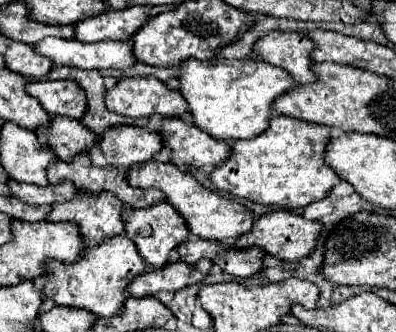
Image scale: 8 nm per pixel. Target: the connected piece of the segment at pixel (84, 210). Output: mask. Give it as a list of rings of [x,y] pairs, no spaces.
[[[80,191],[74,201],[56,203],[48,221],[74,221],[80,225],[86,245],[100,245],[112,235],[124,233],[122,211],[124,203],[108,191],[98,197]]]

